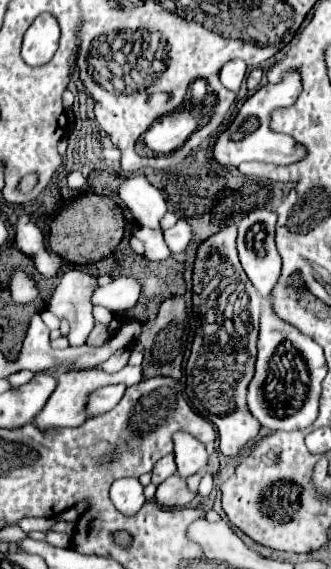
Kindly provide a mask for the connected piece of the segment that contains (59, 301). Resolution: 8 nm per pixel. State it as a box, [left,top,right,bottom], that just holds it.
[48,271,98,347]

